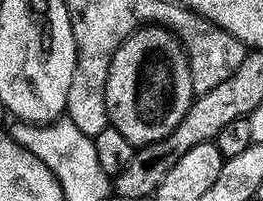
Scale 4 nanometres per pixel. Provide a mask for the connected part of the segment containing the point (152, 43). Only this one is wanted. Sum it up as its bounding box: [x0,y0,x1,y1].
[105,25,195,147]

